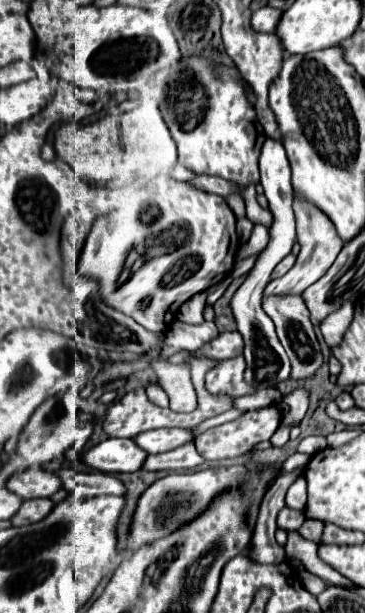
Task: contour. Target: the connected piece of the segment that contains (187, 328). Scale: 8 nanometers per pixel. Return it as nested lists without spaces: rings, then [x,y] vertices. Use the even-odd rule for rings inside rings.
[[[173,321],[173,325],[165,333],[165,345],[159,357],[171,357],[179,351],[197,351],[207,341],[219,335],[213,321],[203,321],[201,325],[181,325],[181,321]]]

